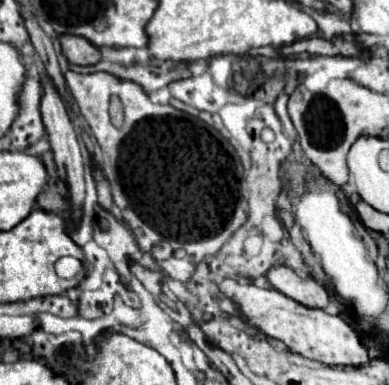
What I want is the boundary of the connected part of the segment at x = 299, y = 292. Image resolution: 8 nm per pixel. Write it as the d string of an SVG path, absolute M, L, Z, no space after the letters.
M275 266L267 272L267 278L275 290L303 306L325 308L329 304L329 294L319 282L315 282L313 278L301 278L291 268Z

